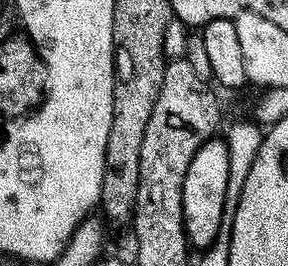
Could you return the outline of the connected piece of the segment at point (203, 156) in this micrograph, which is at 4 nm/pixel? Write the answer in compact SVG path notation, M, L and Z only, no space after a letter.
M215 137L208 140L192 157L188 173L184 173L182 186L182 220L186 230L186 241L191 248L204 249L220 233L224 225L224 197L228 193L228 161L230 150L225 138Z

